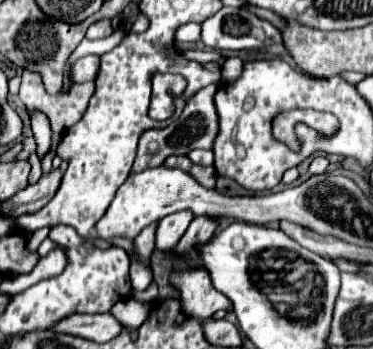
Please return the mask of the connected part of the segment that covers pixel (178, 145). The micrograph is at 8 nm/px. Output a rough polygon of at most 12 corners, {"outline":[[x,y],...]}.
{"outline":[[211,83],[181,117],[141,135],[133,173],[169,155],[211,149],[217,137]]}

